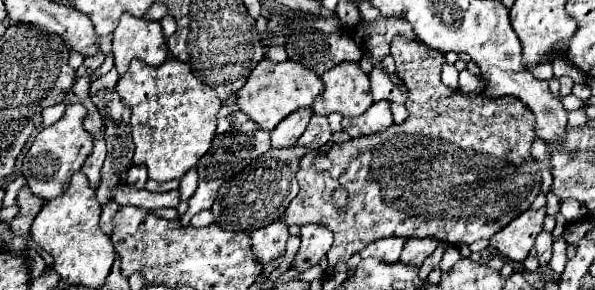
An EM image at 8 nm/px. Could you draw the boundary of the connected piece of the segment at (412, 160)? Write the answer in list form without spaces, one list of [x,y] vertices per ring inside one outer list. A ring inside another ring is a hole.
[[[397,36],[391,42],[391,56],[397,66],[397,76],[407,84],[409,90],[405,102],[409,118],[403,124],[393,124],[379,134],[359,136],[343,144],[333,144],[327,154],[333,162],[333,168],[323,174],[315,172],[313,168],[299,170],[297,182],[301,190],[285,212],[287,226],[305,226],[313,222],[325,224],[329,230],[333,230],[335,240],[327,252],[329,272],[333,272],[339,262],[347,262],[353,254],[361,252],[369,242],[379,238],[429,236],[453,246],[473,244],[475,240],[489,240],[495,232],[529,210],[537,194],[541,192],[541,182],[533,180],[537,168],[531,158],[535,116],[521,100],[513,96],[467,96],[461,90],[443,86],[440,73],[445,62],[444,54],[423,46],[423,42],[419,40],[409,42]],[[335,188],[347,190],[345,212],[341,212],[331,202]]]

